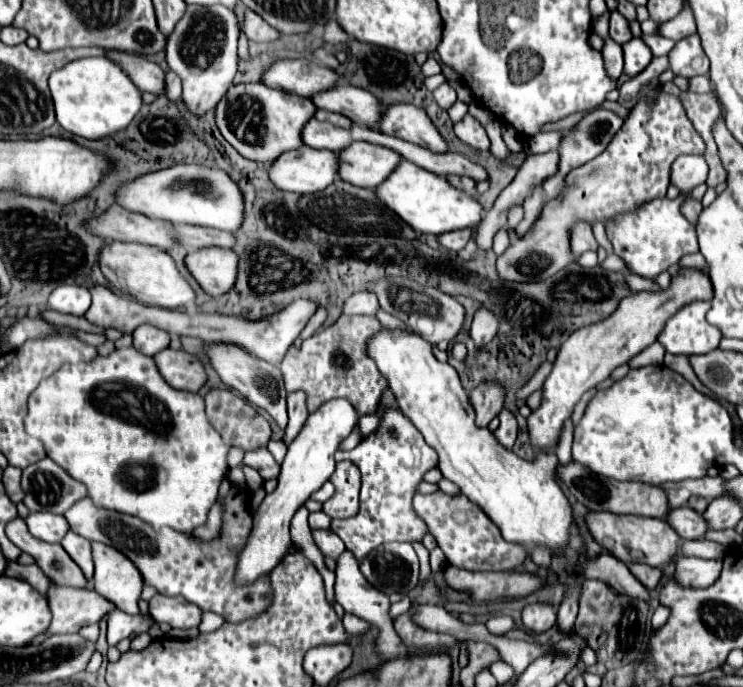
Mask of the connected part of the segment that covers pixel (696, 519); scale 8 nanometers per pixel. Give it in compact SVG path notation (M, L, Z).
M687 506L675 508L667 514L667 522L669 526L673 526L673 530L683 538L683 540L699 540L703 538L703 534L707 532L707 524L701 518L701 514L693 512Z

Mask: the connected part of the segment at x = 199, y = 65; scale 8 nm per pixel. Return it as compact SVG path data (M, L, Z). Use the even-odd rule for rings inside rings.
M187 6L187 12L177 22L177 28L173 30L169 42L167 42L167 64L169 68L181 78L183 82L183 94L181 100L187 106L187 110L195 116L203 116L211 108L217 106L217 102L225 96L229 86L233 84L233 76L237 72L237 38L239 38L239 26L233 10L213 6Z

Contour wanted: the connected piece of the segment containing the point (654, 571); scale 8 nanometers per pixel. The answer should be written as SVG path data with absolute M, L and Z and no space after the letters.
M631 564L629 570L637 576L637 580L647 588L647 590L653 590L659 586L661 578L663 578L663 572L659 568L653 568L653 566L647 566L647 564Z

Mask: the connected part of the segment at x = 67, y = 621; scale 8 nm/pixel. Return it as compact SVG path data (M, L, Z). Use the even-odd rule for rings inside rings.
M57 586L49 590L47 600L53 612L53 620L49 630L33 640L35 644L41 644L47 636L53 634L79 632L83 626L97 624L105 614L115 610L115 604L97 594L93 586L87 588Z

